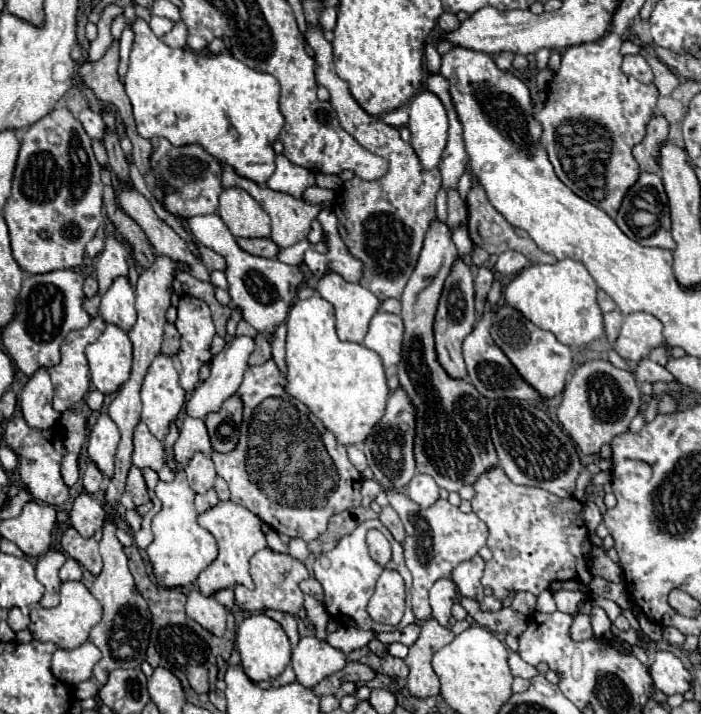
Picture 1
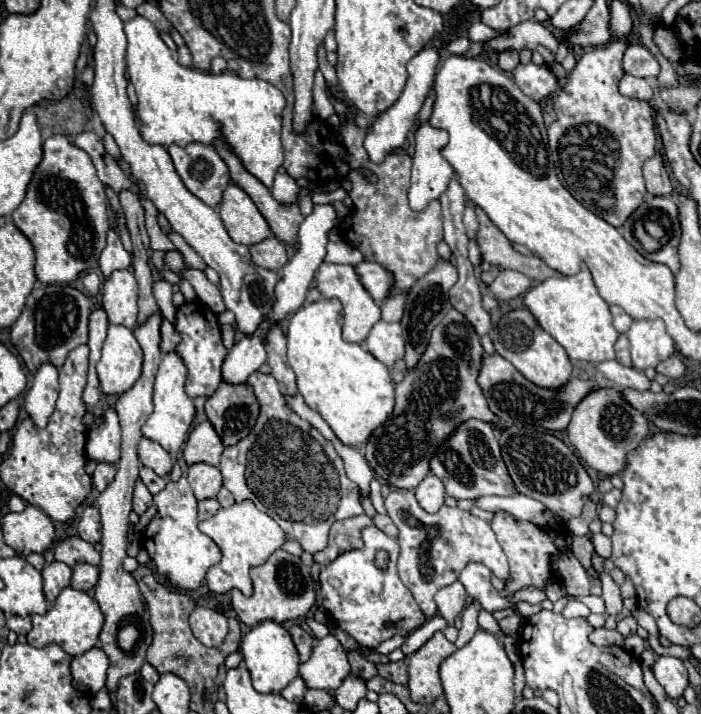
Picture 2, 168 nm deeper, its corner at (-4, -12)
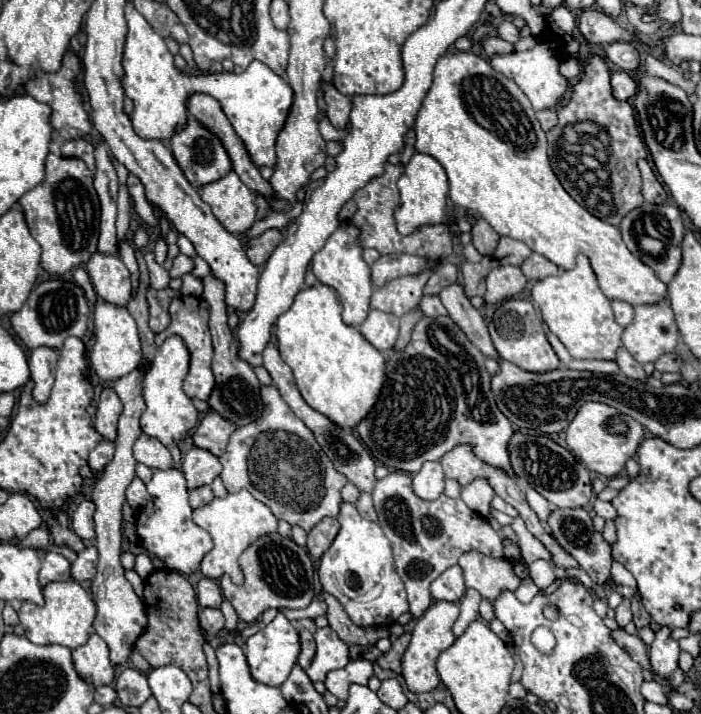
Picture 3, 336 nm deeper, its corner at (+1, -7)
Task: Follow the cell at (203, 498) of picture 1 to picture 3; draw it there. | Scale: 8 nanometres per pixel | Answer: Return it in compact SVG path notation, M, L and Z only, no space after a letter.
M197 487L197 489L191 489L189 491L189 503L191 503L191 507L193 509L197 509L197 507L203 507L205 503L211 503L213 501L213 491L211 491L211 487Z

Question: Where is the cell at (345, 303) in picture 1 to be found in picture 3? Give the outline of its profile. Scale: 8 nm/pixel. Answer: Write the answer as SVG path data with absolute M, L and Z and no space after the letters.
M343 223L325 243L325 247L313 255L311 269L319 283L325 283L327 287L333 287L341 299L343 305L343 323L357 327L361 325L369 315L369 297L373 293L371 283L371 269L361 257L361 245L359 245L359 229L353 223Z

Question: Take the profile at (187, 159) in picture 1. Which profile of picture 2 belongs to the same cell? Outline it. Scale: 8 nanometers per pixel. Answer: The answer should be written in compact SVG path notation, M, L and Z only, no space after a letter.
M194 142L182 148L172 144L168 152L186 188L208 206L220 204L222 192L230 184L230 172L214 146Z

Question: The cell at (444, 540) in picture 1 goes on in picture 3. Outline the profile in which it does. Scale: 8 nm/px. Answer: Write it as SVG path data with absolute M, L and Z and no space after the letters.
M391 471L385 479L377 481L373 491L375 511L379 525L393 543L393 557L399 577L405 583L409 595L409 613L419 619L431 605L429 585L451 565L459 561L465 551L481 551L503 559L501 535L483 521L481 515L471 511L461 499L441 495L437 501L423 501L411 489L411 477L403 471Z

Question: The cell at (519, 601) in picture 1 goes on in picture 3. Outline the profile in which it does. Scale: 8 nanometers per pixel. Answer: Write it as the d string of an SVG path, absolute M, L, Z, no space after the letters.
M467 551L459 559L459 567L463 569L465 587L477 589L481 597L491 603L501 591L515 591L521 585L521 579L517 581L507 559L491 559L477 551Z

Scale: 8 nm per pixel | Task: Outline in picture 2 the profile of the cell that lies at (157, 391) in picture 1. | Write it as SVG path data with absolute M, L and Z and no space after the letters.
M168 352L162 358L162 364L158 368L156 374L156 384L154 384L154 412L152 416L146 420L146 424L142 426L142 434L154 442L158 442L166 452L170 452L172 456L176 456L182 448L182 444L188 438L192 420L196 416L194 404L190 400L190 396L184 392L184 380L186 380L186 364L184 360L176 354L176 352Z

